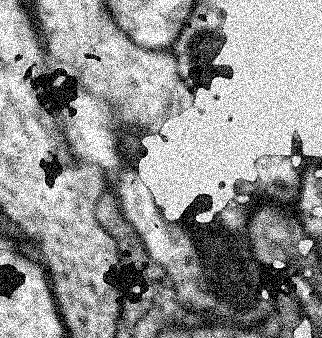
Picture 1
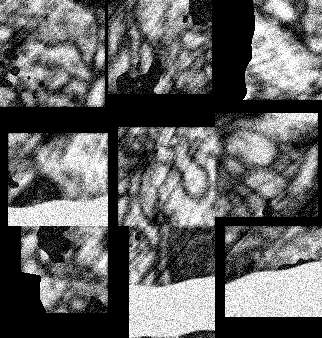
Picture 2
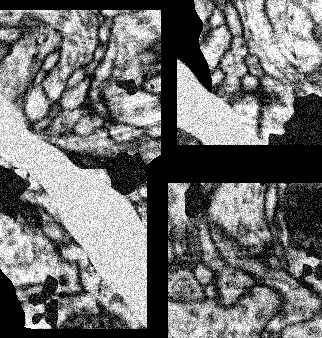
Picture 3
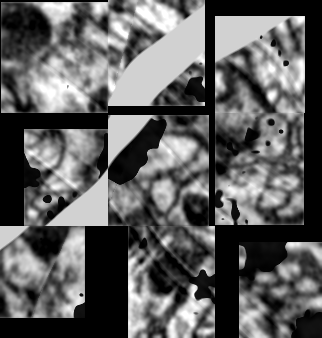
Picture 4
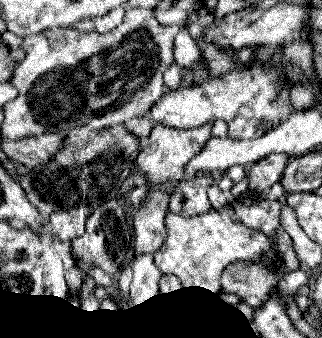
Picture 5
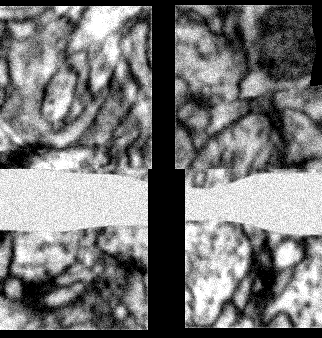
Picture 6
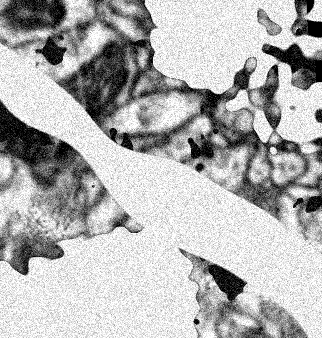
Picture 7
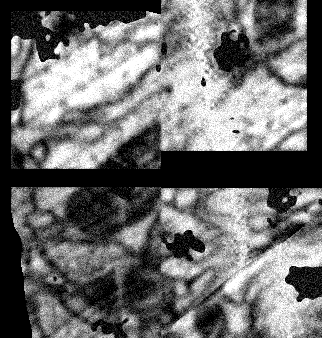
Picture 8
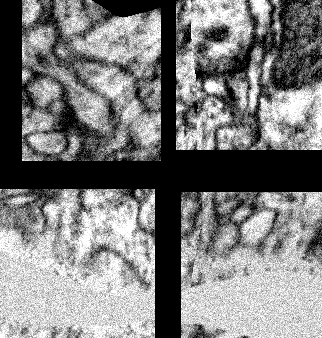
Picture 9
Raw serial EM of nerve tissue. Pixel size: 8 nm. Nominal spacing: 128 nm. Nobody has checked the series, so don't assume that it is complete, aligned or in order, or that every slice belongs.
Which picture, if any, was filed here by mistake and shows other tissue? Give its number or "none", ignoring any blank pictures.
1

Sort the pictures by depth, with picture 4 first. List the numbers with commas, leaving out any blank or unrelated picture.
4, 7, 5, 8, 2, 9, 3, 6

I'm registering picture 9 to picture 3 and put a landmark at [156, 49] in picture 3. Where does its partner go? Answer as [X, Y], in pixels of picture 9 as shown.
[292, 240]

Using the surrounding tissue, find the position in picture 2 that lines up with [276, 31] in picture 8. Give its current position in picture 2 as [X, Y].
[197, 231]

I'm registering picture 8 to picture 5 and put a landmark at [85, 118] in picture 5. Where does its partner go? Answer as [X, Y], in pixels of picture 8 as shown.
[119, 233]

